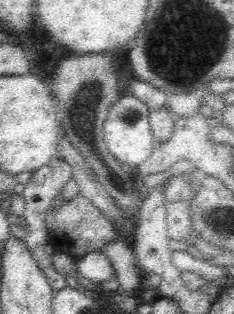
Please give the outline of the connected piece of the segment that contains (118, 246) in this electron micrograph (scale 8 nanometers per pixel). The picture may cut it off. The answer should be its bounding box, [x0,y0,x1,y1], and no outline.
[101,239,144,291]

